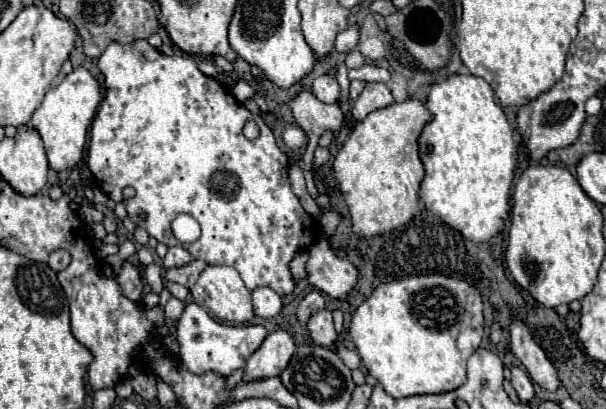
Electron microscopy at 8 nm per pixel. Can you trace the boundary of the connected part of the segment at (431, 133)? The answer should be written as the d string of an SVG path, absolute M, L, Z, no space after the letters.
M451 74L445 80L433 84L425 106L433 114L433 118L419 134L419 158L425 166L425 178L419 188L419 198L429 212L433 212L451 228L459 230L463 238L471 242L485 242L499 234L509 220L509 196L517 168L513 128L505 112L495 102L493 88L483 78L473 74Z

